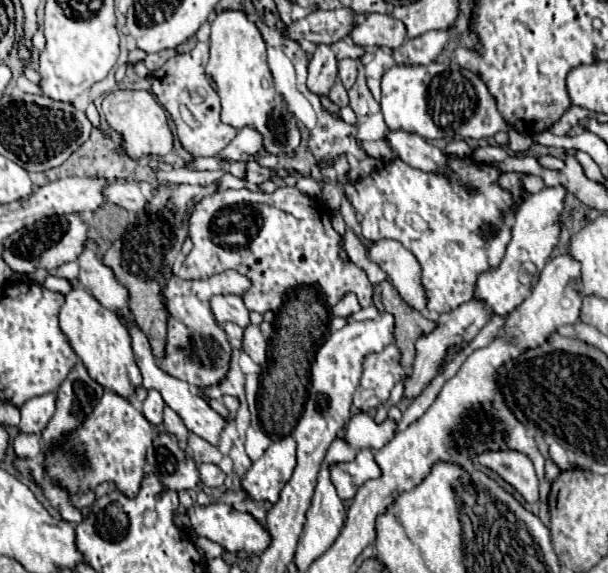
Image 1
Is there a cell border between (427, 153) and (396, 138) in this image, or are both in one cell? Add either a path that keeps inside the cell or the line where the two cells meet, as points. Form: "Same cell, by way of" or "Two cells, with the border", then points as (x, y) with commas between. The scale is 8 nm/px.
Same cell, by way of (427, 151)

